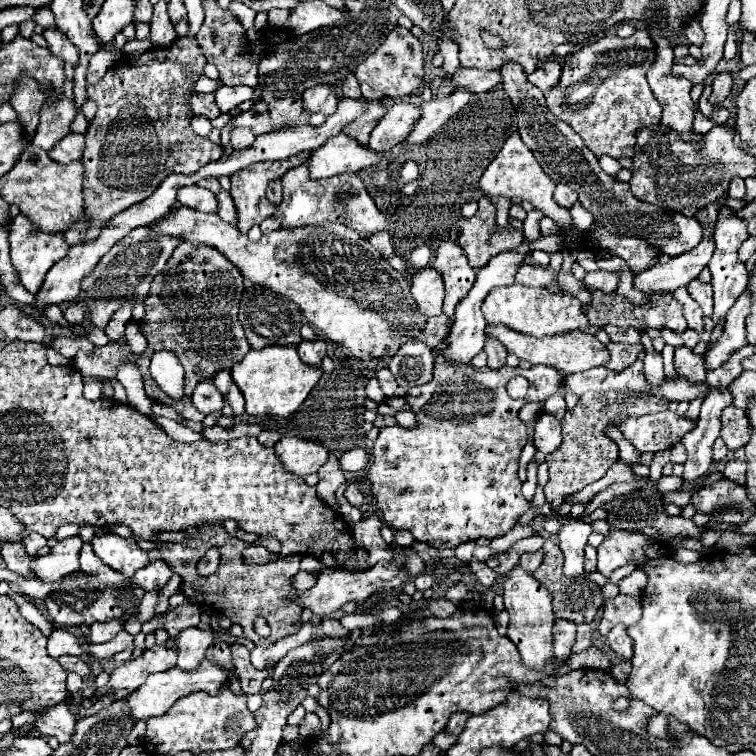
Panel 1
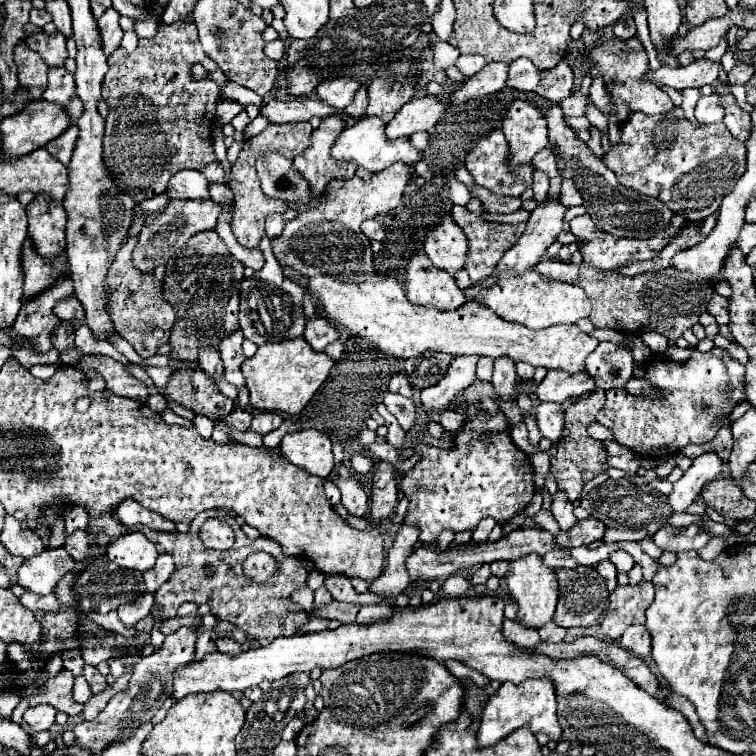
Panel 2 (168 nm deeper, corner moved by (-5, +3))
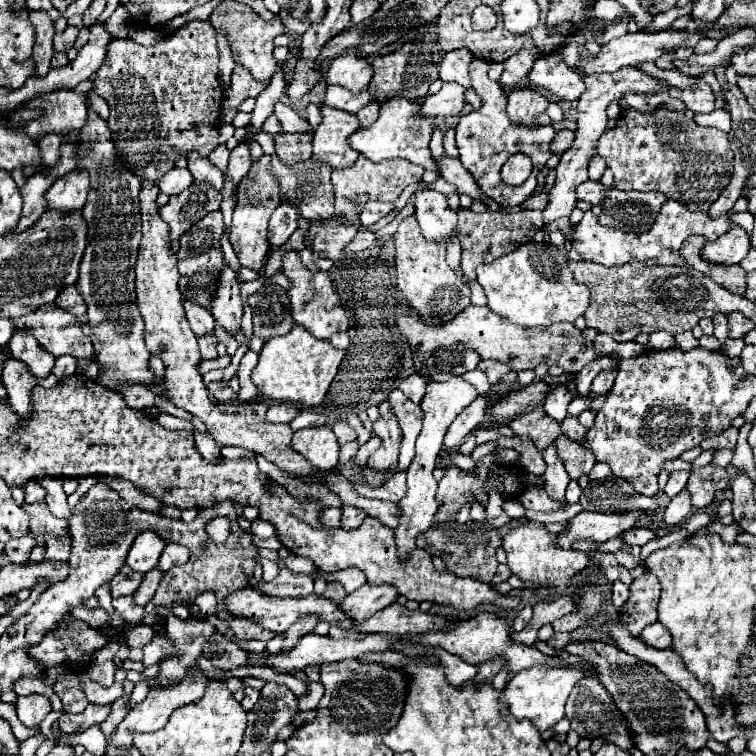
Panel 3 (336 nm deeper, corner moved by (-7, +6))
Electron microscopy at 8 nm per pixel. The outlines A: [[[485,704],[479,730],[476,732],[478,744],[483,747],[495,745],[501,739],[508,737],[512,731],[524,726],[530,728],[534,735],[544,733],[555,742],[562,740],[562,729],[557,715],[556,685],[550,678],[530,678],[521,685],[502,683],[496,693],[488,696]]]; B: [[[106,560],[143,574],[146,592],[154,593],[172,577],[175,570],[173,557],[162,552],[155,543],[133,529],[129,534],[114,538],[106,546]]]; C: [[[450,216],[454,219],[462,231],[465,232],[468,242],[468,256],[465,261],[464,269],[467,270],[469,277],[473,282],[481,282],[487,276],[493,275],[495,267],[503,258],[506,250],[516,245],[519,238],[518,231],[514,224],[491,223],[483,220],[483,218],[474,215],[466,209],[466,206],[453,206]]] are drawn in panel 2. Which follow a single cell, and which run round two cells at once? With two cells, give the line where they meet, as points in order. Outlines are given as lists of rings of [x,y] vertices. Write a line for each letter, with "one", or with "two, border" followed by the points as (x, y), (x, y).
A: one
B: two, border (161, 551), (156, 556), (152, 567), (142, 573)
C: one

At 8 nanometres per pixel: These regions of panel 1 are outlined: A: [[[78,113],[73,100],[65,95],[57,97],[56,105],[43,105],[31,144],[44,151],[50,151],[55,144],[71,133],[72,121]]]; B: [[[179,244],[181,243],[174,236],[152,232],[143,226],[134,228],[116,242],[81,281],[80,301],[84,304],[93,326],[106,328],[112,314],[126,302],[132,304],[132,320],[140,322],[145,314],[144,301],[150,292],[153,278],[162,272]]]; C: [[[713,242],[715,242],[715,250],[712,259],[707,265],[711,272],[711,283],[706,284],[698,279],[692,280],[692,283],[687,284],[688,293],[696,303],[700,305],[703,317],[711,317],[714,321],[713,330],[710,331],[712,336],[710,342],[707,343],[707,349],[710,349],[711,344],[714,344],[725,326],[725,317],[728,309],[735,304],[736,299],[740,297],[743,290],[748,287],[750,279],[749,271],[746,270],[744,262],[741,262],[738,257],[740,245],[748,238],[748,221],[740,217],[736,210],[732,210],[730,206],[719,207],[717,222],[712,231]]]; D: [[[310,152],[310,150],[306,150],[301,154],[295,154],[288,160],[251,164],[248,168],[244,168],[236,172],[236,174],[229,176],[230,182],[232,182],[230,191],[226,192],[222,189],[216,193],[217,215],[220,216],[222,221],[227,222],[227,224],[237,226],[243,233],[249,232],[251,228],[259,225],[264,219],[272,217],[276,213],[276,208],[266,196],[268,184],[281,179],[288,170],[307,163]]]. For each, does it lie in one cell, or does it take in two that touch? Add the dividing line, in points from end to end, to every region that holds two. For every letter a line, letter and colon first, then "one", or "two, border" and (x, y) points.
A: one
B: one
C: two, border (711, 283), (712, 300), (711, 316)
D: two, border (229, 192), (235, 205), (237, 225)

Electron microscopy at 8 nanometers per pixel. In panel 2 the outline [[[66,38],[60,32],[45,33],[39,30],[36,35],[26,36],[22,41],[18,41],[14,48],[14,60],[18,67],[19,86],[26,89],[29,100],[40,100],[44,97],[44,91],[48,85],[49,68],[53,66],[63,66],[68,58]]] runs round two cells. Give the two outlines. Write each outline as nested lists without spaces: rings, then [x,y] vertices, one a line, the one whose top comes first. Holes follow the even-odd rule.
[[[39,30],[36,35],[26,36],[24,41],[29,48],[41,55],[47,66],[63,66],[65,59],[68,58],[68,51],[65,47],[66,38],[61,36],[60,32],[49,35],[49,33]]]
[[[24,39],[18,41],[14,48],[14,60],[18,67],[18,80],[19,86],[23,86],[26,89],[26,94],[29,100],[40,100],[40,97],[44,97],[44,91],[48,85],[48,72],[50,66],[45,64],[45,60],[41,58],[41,55],[29,48],[29,45],[25,44]]]

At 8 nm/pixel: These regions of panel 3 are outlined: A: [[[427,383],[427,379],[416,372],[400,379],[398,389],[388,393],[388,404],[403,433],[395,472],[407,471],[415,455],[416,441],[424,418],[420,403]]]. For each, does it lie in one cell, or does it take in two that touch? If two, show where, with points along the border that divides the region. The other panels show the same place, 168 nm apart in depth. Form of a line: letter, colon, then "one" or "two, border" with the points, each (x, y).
A: two, border (398, 389), (409, 398), (419, 404)

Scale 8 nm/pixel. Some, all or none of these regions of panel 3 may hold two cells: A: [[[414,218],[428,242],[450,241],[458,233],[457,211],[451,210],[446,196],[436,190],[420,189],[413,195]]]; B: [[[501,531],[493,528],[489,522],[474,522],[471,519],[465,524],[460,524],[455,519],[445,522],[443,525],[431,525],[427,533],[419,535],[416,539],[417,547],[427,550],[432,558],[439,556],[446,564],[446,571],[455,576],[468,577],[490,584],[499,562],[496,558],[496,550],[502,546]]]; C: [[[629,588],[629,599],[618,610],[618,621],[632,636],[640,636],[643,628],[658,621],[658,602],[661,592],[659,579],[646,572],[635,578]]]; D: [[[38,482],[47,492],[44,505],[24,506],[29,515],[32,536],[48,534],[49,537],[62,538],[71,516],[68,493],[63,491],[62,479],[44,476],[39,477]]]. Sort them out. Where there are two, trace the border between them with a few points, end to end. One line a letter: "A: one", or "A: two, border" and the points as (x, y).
A: one
B: one
C: one
D: two, border (44, 504), (54, 515), (67, 521)

